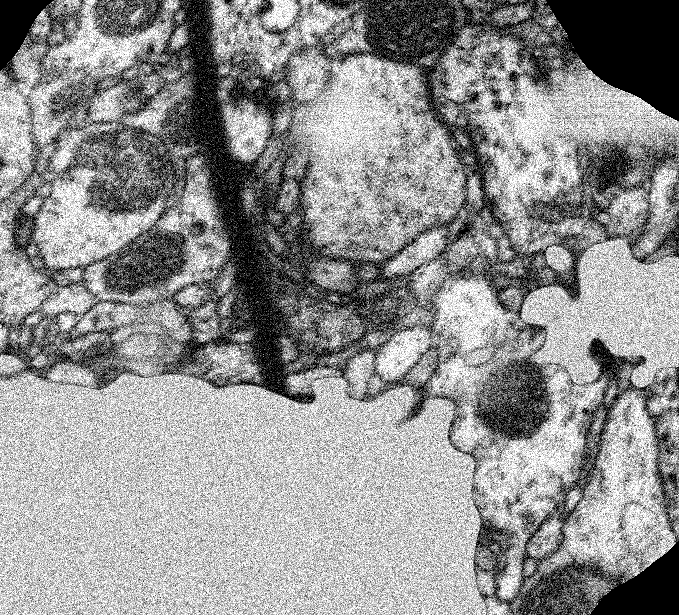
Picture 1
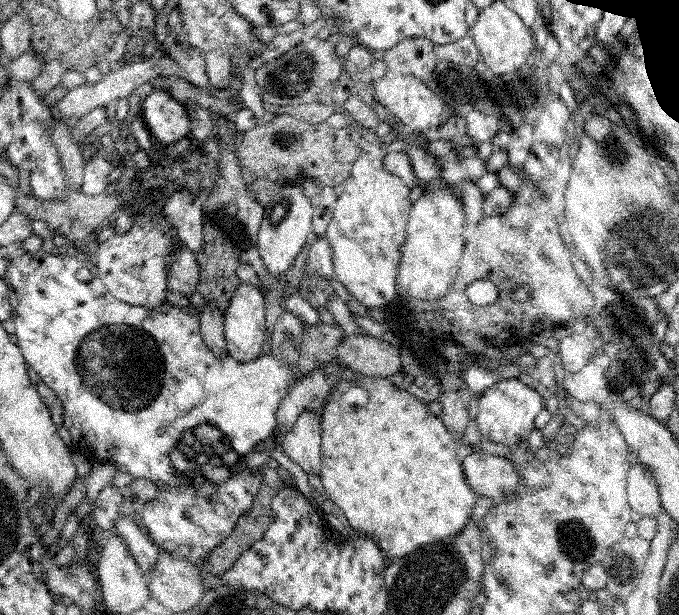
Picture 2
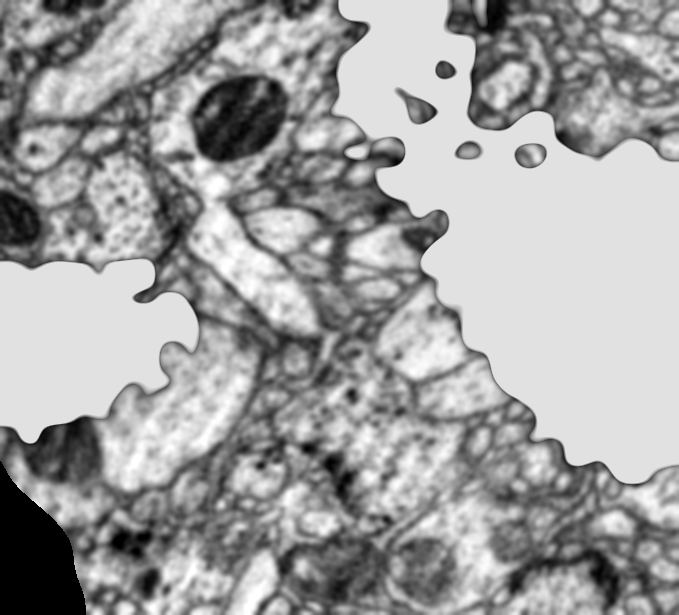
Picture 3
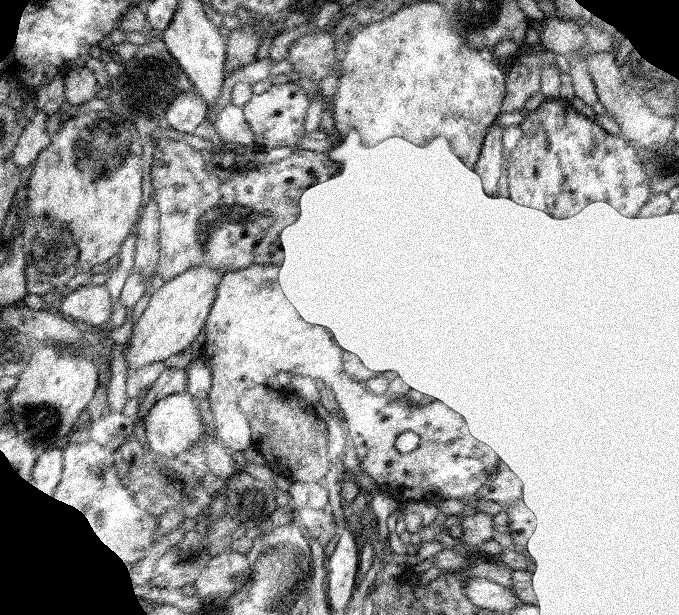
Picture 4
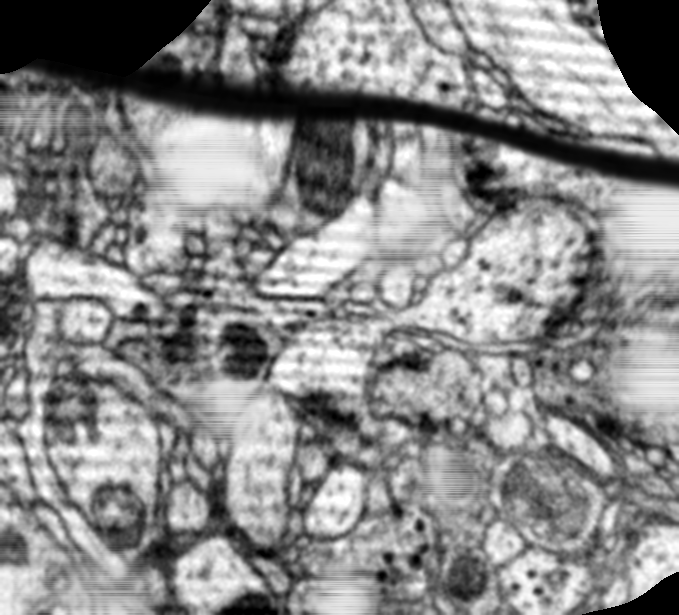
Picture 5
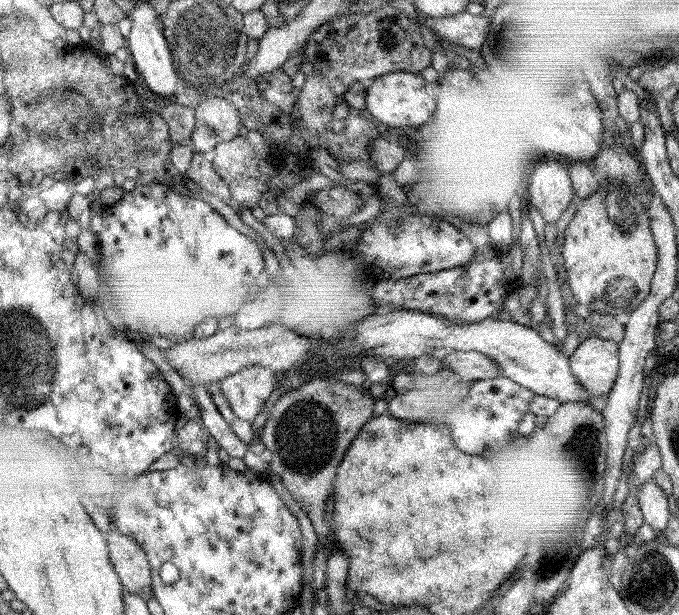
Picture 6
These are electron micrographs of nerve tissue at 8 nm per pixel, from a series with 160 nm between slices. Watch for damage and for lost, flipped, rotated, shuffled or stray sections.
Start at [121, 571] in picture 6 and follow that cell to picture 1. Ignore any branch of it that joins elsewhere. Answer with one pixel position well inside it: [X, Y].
[623, 218]

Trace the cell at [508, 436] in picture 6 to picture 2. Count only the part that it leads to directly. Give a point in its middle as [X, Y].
[507, 411]

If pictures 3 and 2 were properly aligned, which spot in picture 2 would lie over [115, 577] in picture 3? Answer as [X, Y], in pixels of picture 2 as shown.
[551, 571]

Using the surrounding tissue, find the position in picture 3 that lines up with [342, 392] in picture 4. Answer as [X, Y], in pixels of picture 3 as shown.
[428, 234]

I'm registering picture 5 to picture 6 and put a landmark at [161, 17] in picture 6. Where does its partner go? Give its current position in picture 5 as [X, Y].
[606, 505]

